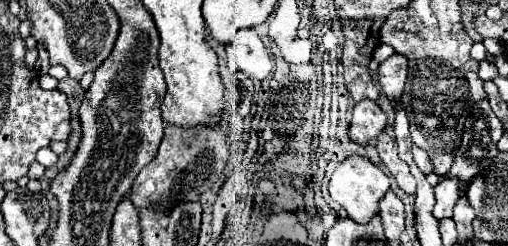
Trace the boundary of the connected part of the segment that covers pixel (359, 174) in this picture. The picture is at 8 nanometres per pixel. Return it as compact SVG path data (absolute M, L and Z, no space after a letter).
M352 155L344 159L336 167L330 179L332 199L338 201L348 211L348 217L352 217L356 223L366 223L378 213L378 201L388 189L390 189L390 179L368 157L360 157L360 155Z

